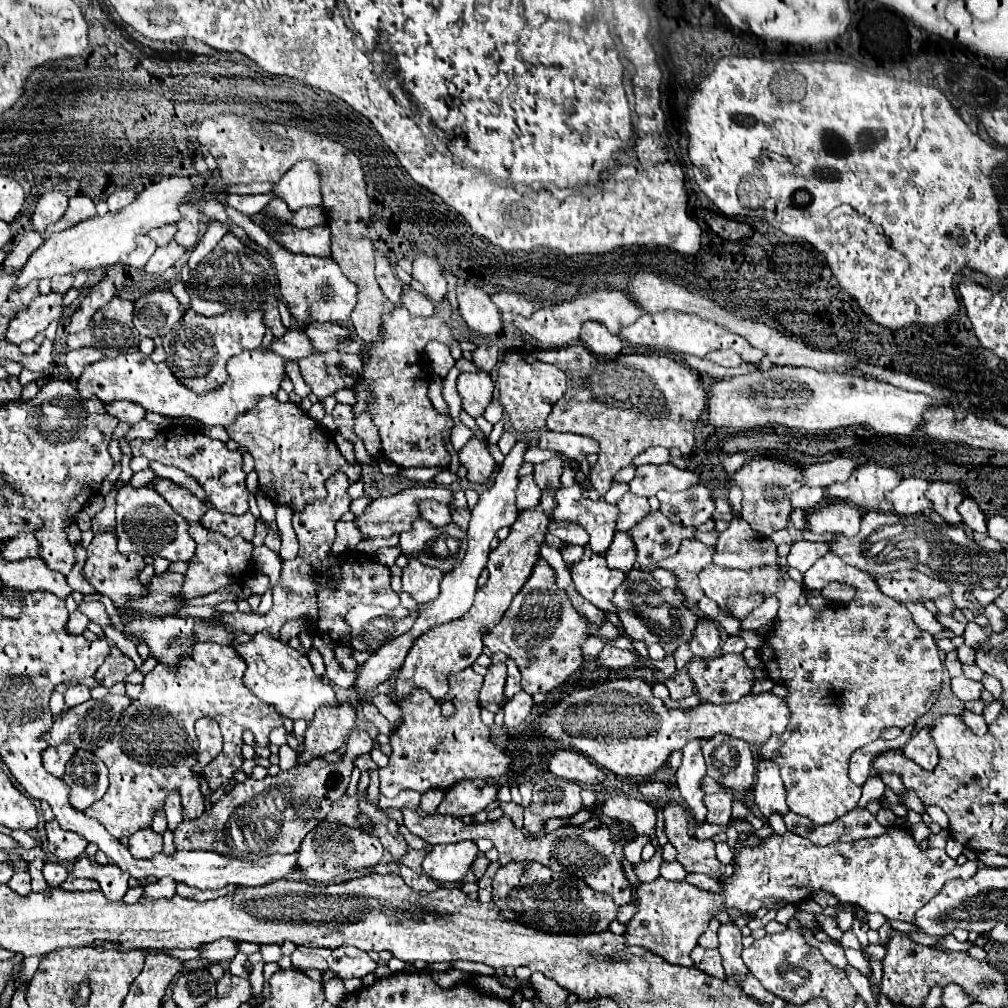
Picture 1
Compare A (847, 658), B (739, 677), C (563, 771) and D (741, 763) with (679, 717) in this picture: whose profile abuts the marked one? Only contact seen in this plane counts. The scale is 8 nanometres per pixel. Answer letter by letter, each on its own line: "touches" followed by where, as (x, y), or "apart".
A: touches (785, 727)
B: touches (724, 703)
C: touches (588, 759)
D: touches (730, 736)

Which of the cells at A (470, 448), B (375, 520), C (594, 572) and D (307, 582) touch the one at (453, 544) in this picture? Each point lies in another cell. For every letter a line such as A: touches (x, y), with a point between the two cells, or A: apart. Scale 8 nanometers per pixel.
A: apart
B: touches (410, 525)
C: apart
D: apart

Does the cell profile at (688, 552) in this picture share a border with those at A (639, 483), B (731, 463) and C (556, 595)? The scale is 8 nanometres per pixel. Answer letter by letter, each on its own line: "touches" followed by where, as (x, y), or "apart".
A: apart
B: apart
C: apart

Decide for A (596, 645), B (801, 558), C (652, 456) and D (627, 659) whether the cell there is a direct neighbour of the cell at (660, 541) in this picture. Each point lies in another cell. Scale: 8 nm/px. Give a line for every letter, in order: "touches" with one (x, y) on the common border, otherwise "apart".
A: apart
B: apart
C: apart
D: apart

